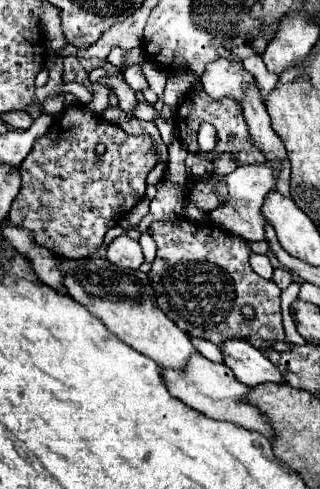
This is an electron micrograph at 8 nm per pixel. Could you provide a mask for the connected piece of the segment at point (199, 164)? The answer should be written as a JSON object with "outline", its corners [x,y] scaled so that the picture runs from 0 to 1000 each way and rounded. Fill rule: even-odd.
{"outline":[[[591,315],[578,335],[584,335],[584,352],[591,352],[603,364],[666,360],[666,335],[659,335],[659,327],[647,327],[647,323],[628,323],[628,319],[609,319],[609,315]]]}

